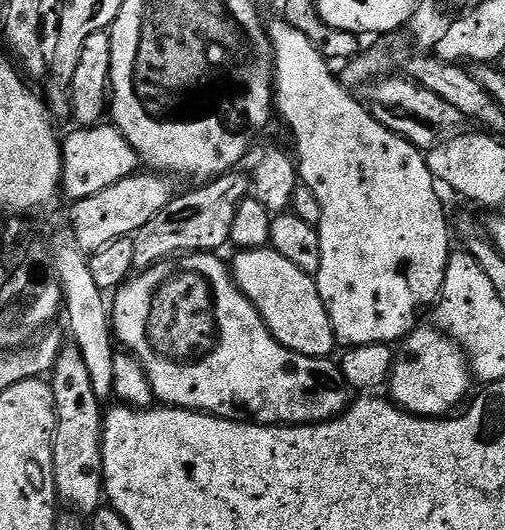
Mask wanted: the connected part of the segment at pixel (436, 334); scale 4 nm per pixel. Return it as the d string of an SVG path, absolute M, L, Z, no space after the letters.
M414 328L400 342L393 359L393 369L387 382L388 396L398 409L413 413L416 417L444 417L452 414L461 400L470 396L471 370L461 346L452 337L446 337L440 329Z

